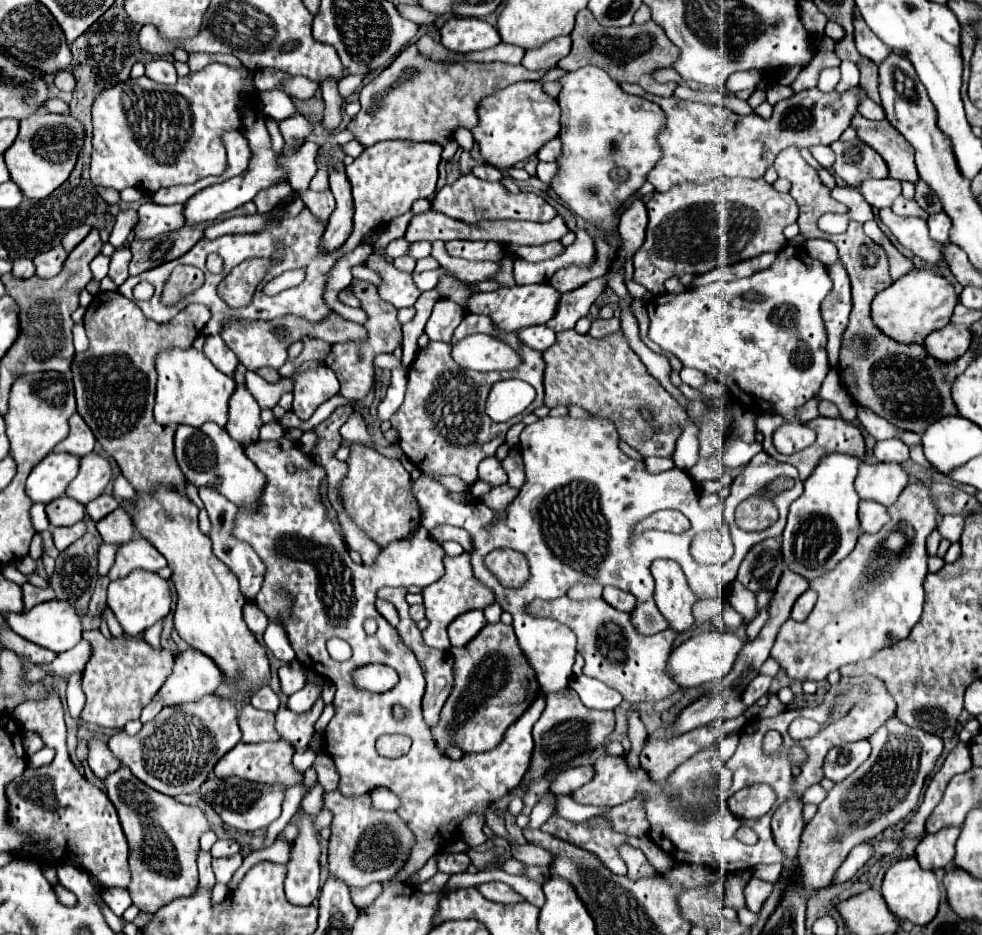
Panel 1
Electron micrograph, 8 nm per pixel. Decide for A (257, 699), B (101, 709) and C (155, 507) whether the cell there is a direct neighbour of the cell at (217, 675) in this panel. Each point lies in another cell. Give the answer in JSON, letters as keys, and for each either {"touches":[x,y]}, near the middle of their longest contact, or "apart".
{"A":"apart","B":{"touches":[167,676]},"C":{"touches":[213,661]}}

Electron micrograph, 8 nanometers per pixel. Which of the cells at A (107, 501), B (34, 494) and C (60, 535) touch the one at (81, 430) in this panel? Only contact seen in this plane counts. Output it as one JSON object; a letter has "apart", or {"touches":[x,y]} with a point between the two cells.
{"A":"apart","B":{"touches":[66,453]},"C":"apart"}

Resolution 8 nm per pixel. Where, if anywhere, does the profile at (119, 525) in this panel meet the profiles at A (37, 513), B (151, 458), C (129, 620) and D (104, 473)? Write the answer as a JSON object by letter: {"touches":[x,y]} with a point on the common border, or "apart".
{"A":"apart","B":"apart","C":"apart","D":"apart"}

